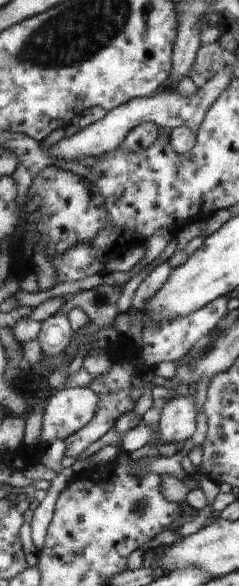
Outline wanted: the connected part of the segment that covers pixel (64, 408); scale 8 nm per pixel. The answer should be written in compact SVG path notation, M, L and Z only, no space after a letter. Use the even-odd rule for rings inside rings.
M62 386L60 389L57 389L54 395L46 400L48 403L46 403L46 408L43 410L42 435L40 435L39 445L36 448L30 449L24 447L22 444L19 450L19 454L30 461L37 460L43 448L45 448L46 445L50 445L52 441L56 441L56 439L62 439L62 441L64 441L64 439L68 439L70 435L76 434L78 430L88 425L88 423L96 417L99 404L101 403L101 399L97 393L86 386L82 388Z

